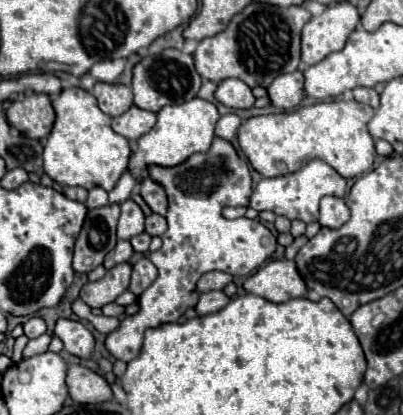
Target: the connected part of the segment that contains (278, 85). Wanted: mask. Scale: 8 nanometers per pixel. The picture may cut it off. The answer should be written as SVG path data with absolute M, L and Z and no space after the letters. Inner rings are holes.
M301 70L281 74L281 78L275 78L271 82L271 86L267 88L271 104L277 106L277 108L283 108L283 110L295 108L305 96L303 82L305 82L305 76L303 76Z

